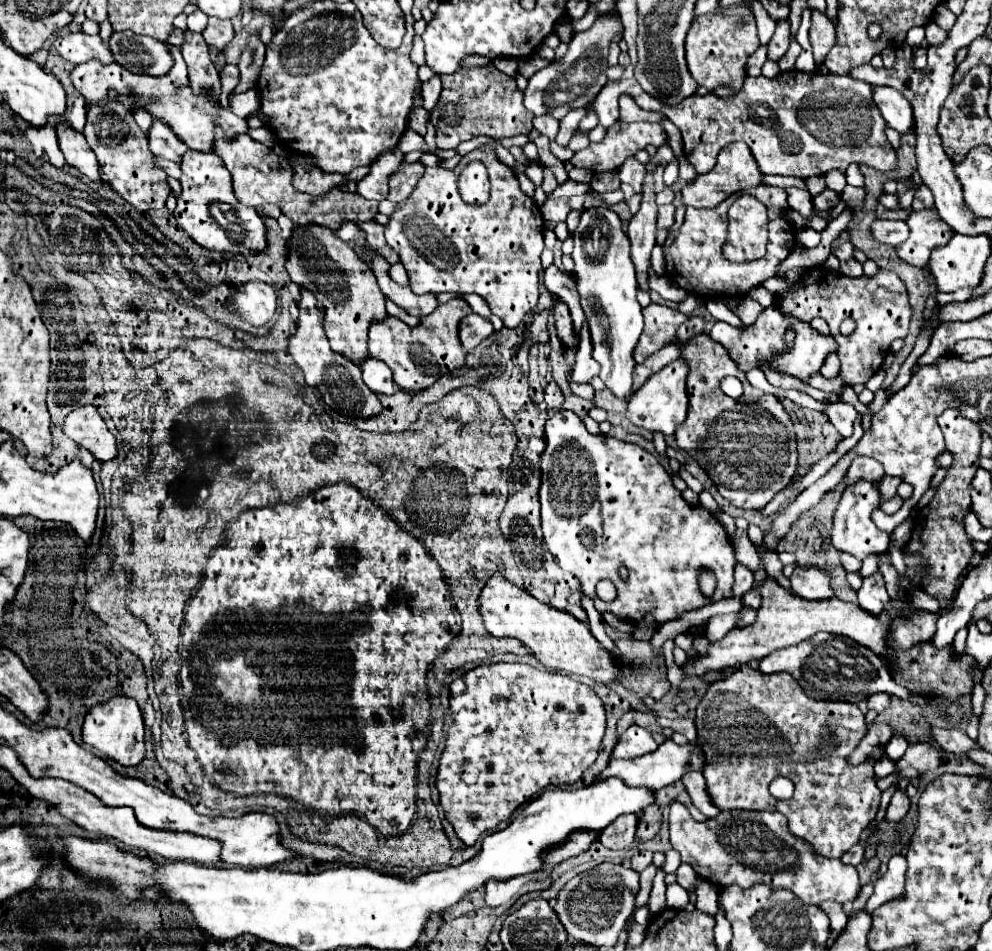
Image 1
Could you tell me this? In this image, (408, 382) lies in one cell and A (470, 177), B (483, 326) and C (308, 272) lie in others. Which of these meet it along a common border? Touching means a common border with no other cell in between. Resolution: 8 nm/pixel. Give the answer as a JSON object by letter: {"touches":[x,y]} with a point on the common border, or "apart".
{"A":"apart","B":{"touches":[458,334]},"C":{"touches":[368,332]}}

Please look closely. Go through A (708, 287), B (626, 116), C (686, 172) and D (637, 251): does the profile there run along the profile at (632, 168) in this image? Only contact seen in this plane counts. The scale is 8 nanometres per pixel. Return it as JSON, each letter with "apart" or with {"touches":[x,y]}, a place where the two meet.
{"A":"apart","B":"apart","C":"apart","D":{"touches":[644,179]}}

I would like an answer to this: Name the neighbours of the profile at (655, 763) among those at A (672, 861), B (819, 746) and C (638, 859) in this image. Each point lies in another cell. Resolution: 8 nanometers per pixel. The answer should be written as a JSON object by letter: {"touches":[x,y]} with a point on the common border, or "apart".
{"A":"apart","B":{"touches":[703,752]},"C":"apart"}

